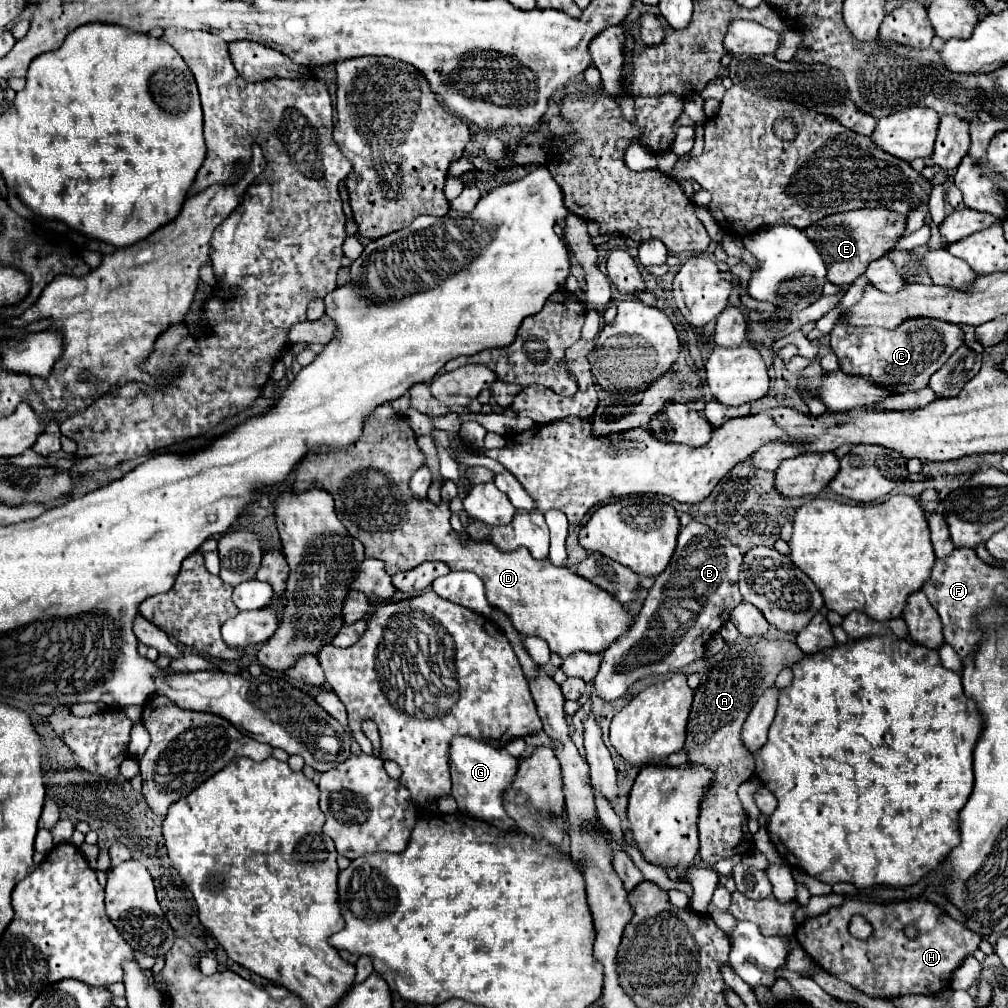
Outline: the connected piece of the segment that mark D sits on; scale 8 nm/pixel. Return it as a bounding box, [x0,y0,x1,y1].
[295,417,631,657]

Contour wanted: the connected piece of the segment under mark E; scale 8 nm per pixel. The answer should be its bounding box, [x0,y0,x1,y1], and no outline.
[805,207,907,285]

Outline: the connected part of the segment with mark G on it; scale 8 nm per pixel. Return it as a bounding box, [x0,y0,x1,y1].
[449,735,517,829]

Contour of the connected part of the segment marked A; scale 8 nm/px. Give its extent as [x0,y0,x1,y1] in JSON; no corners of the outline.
[685,639,803,865]

